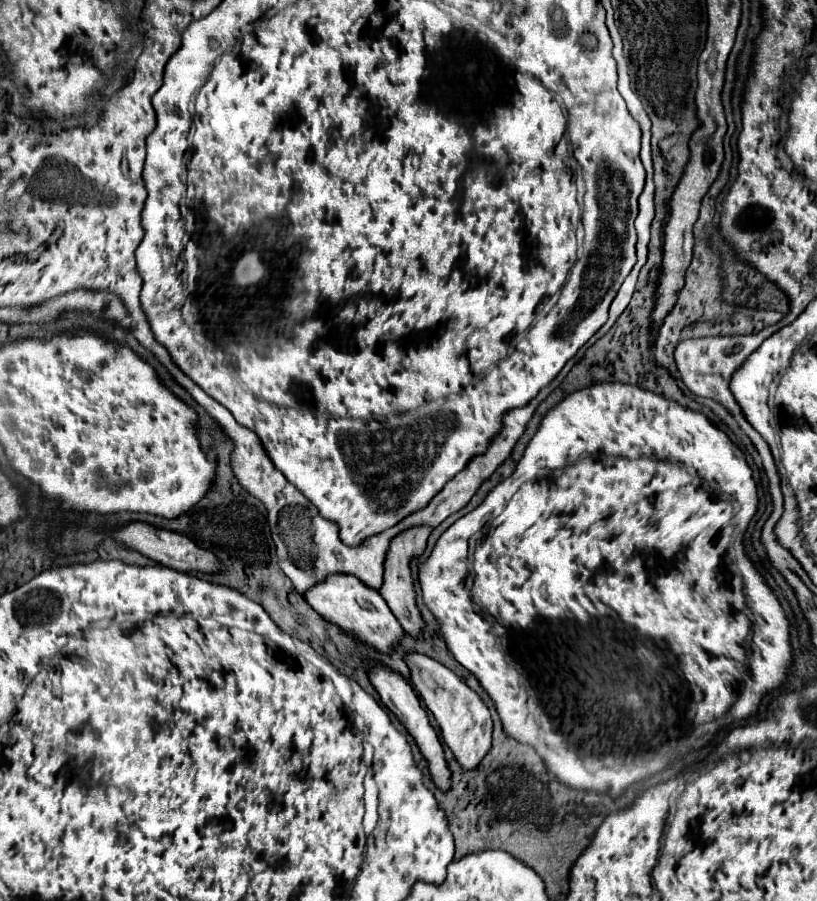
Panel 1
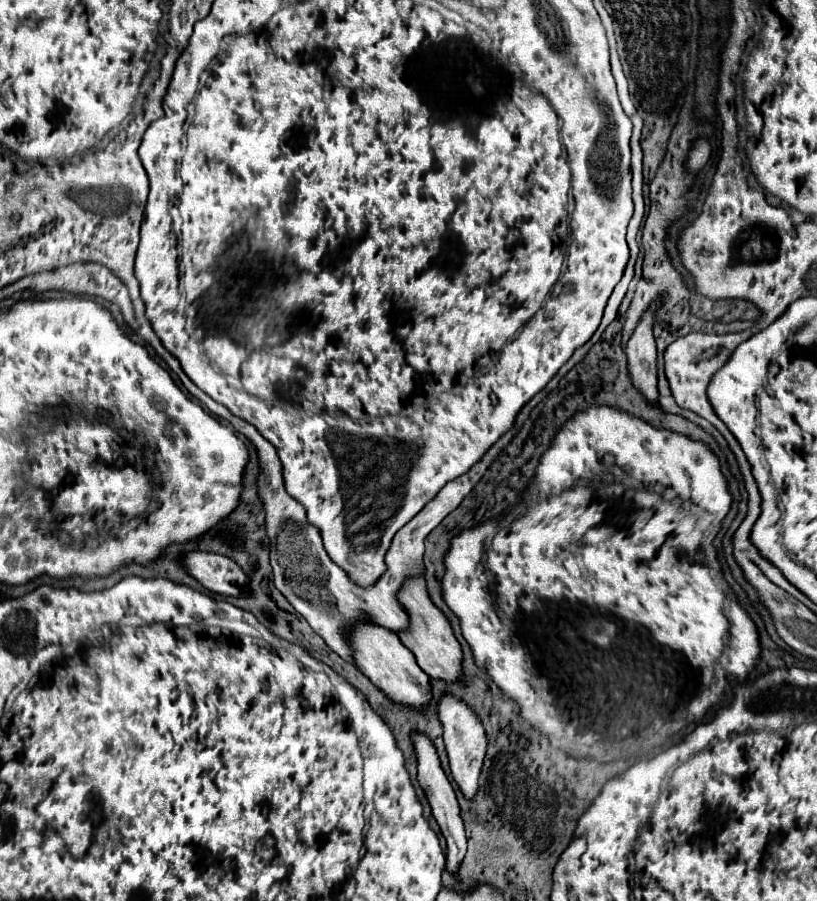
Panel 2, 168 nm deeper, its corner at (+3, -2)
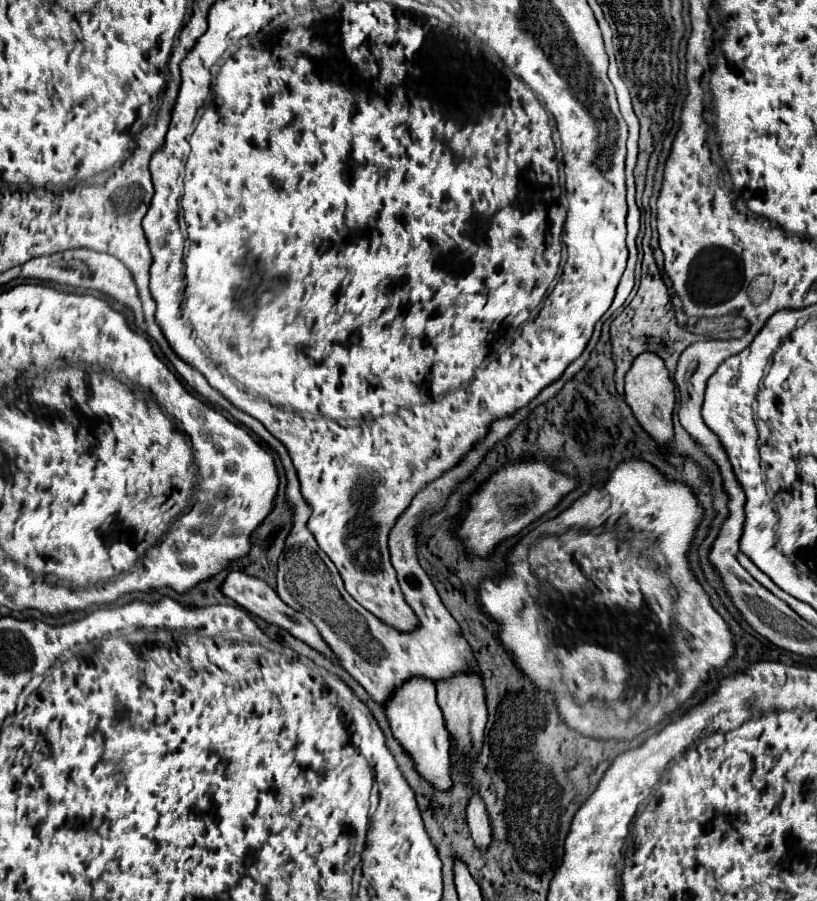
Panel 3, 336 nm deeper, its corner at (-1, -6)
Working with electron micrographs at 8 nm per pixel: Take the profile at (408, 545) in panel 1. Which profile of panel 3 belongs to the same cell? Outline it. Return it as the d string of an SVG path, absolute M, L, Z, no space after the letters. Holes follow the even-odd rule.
M461 673L461 677L453 677L453 681L441 681L437 687L437 703L443 711L447 731L455 737L459 753L477 753L483 743L483 729L487 723L487 707L485 707L485 687L479 673Z

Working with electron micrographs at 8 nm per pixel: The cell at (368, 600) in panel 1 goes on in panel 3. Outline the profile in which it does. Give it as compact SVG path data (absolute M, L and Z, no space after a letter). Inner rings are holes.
M413 677L413 681L405 681L405 685L401 685L401 689L393 693L393 697L389 697L385 711L395 739L413 757L419 775L431 781L437 789L447 791L451 787L449 731L445 729L445 717L435 699L435 685L425 681L425 677Z

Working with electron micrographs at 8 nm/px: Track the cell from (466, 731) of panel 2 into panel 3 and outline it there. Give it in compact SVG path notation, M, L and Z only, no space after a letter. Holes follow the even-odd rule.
M475 791L467 803L467 825L471 829L471 837L479 849L485 849L491 843L491 827L489 815L481 795Z

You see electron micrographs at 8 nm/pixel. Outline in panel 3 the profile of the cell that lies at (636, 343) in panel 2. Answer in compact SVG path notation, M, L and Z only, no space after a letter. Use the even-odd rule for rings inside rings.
M641 353L633 359L631 369L625 375L625 401L633 409L633 415L641 423L641 427L659 443L669 445L673 441L673 407L675 407L675 385L665 369L665 363L655 353Z

